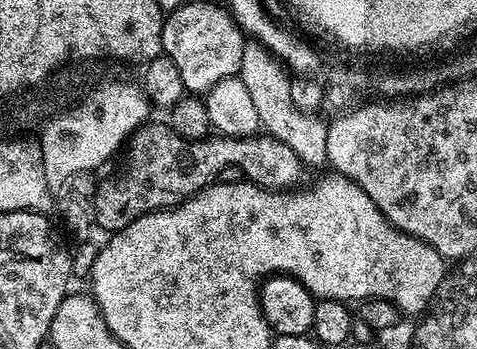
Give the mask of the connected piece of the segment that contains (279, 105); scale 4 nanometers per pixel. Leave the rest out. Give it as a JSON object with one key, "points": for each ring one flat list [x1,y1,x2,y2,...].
{"points":[[248,39,245,43,239,77,251,94,259,124,271,137,280,139,292,148,305,166,324,165,327,160,327,131,329,124,311,112,296,109,290,96,291,76,284,69,283,60,274,56,261,42]]}

